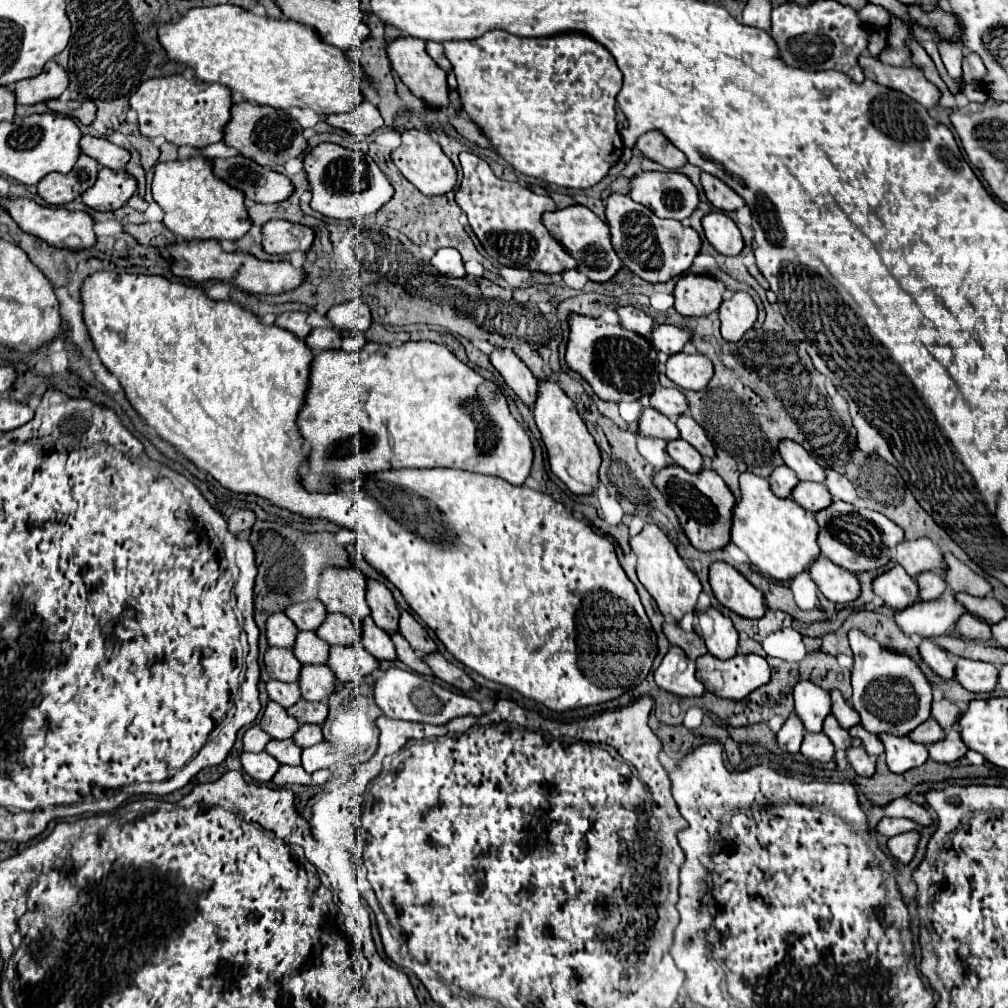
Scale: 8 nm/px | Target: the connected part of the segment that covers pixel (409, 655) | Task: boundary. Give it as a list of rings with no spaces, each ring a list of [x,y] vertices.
[[[392,632],[390,638],[392,638],[394,646],[396,646],[398,658],[400,658],[410,670],[414,670],[414,672],[418,672],[418,674],[432,674],[432,672],[426,668],[422,656],[420,656],[414,648],[410,648],[410,644],[406,644],[406,640],[400,636],[400,632]]]

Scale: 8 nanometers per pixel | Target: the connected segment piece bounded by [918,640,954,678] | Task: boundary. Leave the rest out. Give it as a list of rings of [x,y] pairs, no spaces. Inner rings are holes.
[[[924,640],[920,646],[920,656],[922,660],[940,676],[940,678],[952,678],[954,676],[954,662],[948,658],[946,650],[932,644],[930,640]]]

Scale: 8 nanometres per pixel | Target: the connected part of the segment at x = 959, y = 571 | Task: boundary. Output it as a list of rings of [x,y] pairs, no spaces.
[[[950,552],[944,554],[944,562],[948,566],[944,570],[944,580],[946,580],[950,590],[966,592],[966,594],[972,594],[972,596],[986,596],[992,590],[990,584],[982,576],[972,572],[964,562],[954,558]]]

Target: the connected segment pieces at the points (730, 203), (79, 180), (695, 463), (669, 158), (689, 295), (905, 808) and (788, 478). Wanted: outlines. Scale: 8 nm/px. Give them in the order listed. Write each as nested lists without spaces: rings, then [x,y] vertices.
[[[702,172],[700,182],[704,186],[706,198],[712,202],[714,208],[720,208],[722,212],[732,212],[732,210],[744,206],[744,200],[728,184],[724,184],[722,180],[714,178],[712,174]]]
[[[80,156],[72,172],[68,174],[46,174],[42,182],[38,182],[38,194],[46,204],[66,204],[86,192],[98,174],[98,162],[90,156]]]
[[[678,438],[678,440],[668,440],[668,446],[666,446],[666,452],[670,454],[670,458],[686,468],[688,472],[698,472],[702,470],[702,456],[692,448],[692,444],[688,444],[686,440]]]
[[[652,130],[652,132],[646,132],[644,136],[640,136],[636,142],[636,148],[640,148],[644,156],[656,160],[658,164],[666,166],[668,170],[678,170],[686,164],[686,154],[682,154],[682,150],[678,150],[674,144],[670,144],[670,140],[666,136],[662,136],[660,130]]]
[[[686,274],[676,284],[674,308],[682,316],[708,316],[718,310],[724,292],[724,284],[716,278]]]
[[[896,798],[896,800],[888,802],[886,806],[882,806],[882,810],[884,810],[884,816],[890,816],[890,818],[908,818],[908,820],[914,820],[914,822],[926,824],[926,826],[932,824],[930,812],[908,798]]]
[[[784,464],[782,466],[776,466],[770,476],[768,476],[768,484],[772,488],[772,492],[780,498],[788,498],[794,484],[798,484],[798,478],[794,476],[794,472],[790,472],[790,468],[786,468]]]

